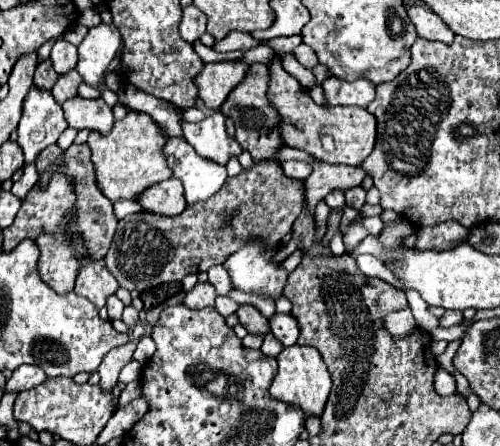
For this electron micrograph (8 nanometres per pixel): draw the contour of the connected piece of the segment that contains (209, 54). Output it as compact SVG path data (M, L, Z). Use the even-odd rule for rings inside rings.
M197 40L193 43L194 49L200 58L203 60L205 64L221 62L221 61L234 61L243 57L243 51L235 51L235 52L227 52L220 53L214 51L212 47L205 46L201 43L200 40Z

